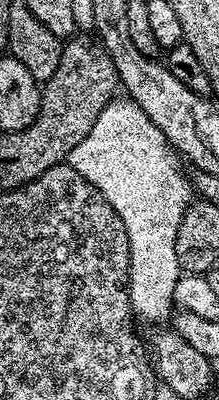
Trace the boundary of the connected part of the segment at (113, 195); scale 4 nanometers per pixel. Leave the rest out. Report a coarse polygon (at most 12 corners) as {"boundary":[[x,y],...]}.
{"boundary":[[111,99],[68,164],[130,240],[130,308],[175,312],[190,178],[141,107]]}

